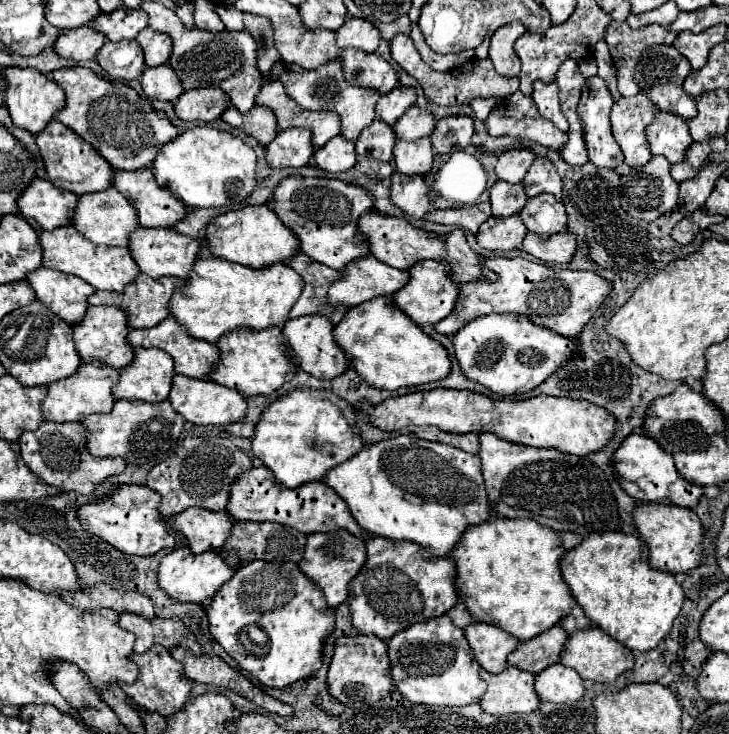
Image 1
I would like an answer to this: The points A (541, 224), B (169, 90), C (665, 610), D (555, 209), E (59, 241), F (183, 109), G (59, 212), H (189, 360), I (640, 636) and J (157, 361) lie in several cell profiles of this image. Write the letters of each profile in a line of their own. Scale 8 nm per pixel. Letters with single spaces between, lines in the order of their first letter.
A D
B
C I
E
F
G
H
J

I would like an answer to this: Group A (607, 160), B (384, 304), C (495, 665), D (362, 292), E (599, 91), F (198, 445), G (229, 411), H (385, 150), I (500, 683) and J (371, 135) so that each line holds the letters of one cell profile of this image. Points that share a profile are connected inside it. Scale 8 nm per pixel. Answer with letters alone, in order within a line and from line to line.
A E
B
C
D
F
G
H J
I

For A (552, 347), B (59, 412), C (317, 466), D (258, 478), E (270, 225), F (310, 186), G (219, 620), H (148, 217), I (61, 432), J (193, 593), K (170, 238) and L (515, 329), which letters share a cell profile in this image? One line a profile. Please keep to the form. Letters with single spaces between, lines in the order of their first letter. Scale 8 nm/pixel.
A L
B
C
D
E
F
G
H
I
J
K

